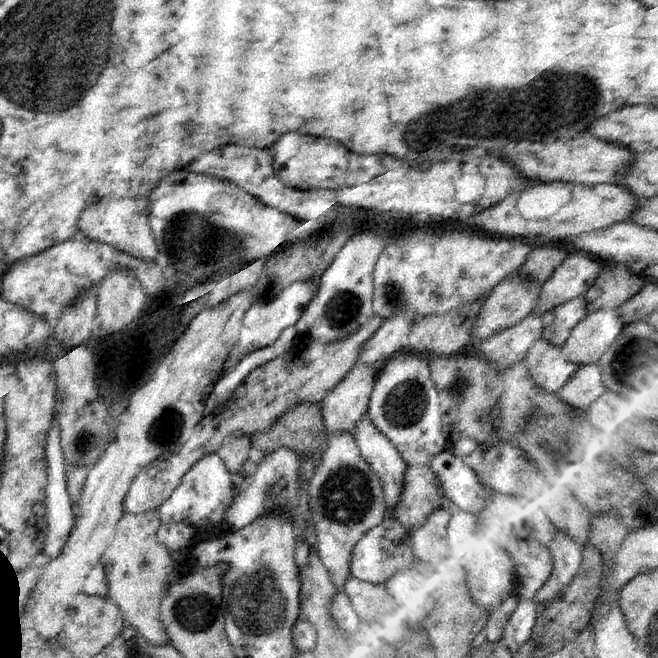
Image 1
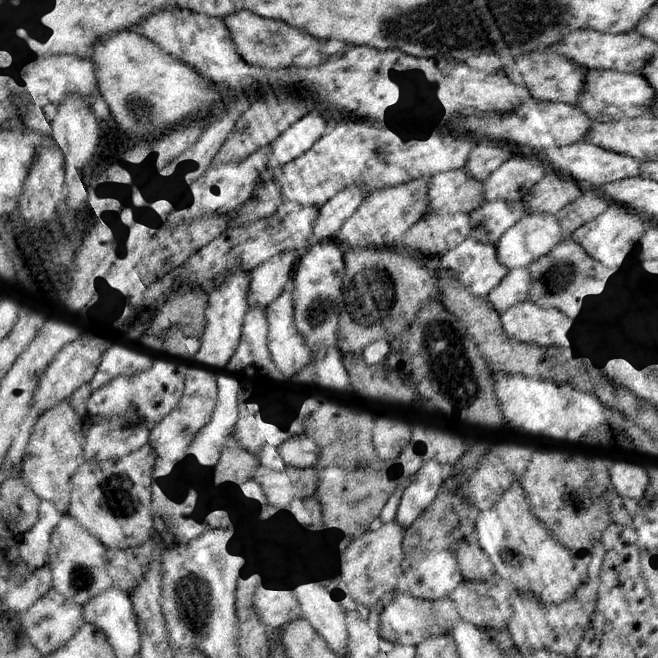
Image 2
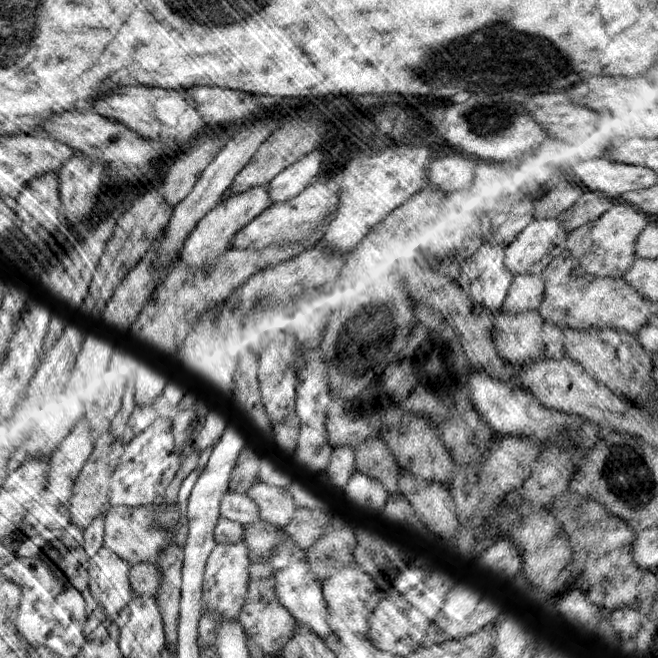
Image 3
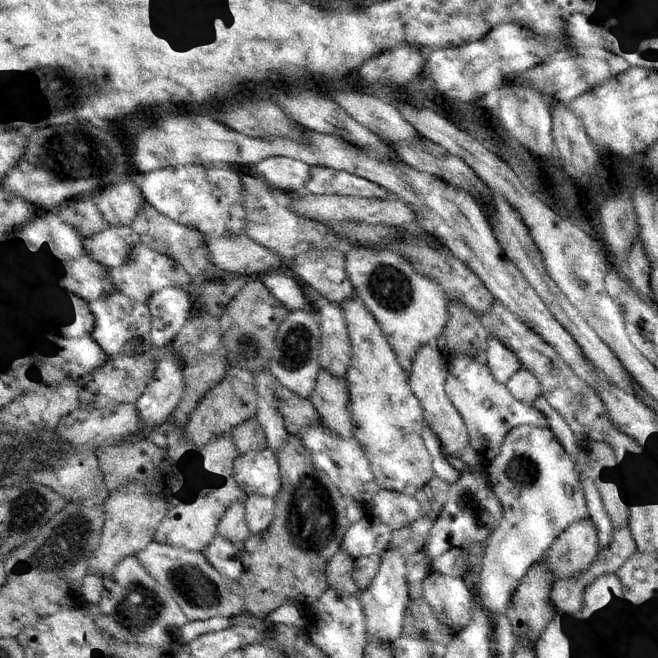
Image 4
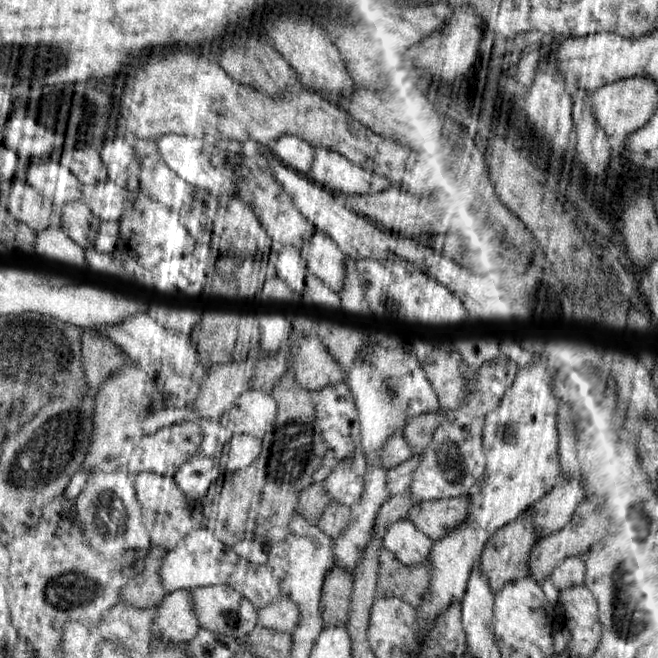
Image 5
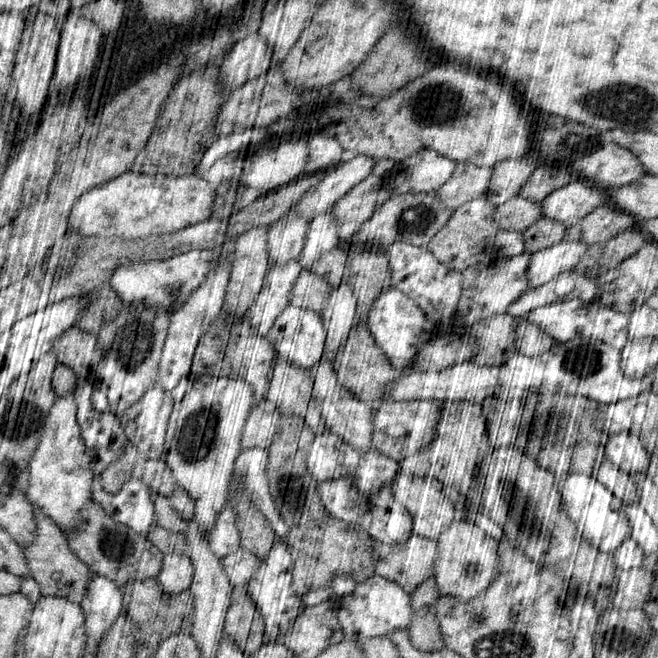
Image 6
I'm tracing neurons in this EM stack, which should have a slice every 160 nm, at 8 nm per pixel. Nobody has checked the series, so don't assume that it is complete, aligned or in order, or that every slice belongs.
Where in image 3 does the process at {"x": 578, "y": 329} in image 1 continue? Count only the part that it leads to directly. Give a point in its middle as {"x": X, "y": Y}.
{"x": 542, "y": 240}

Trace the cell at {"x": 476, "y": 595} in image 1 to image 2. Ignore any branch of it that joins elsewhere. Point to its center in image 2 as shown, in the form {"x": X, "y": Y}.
{"x": 391, "y": 434}

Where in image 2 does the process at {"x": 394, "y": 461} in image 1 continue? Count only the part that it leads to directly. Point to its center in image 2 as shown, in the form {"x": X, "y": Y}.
{"x": 289, "y": 350}

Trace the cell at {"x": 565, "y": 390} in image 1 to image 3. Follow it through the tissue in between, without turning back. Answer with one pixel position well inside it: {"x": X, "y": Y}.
{"x": 524, "y": 294}

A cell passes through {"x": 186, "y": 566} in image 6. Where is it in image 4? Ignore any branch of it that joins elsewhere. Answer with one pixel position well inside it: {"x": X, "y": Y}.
{"x": 449, "y": 597}

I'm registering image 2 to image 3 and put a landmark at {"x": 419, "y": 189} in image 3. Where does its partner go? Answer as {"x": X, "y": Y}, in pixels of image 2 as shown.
{"x": 426, "y": 155}

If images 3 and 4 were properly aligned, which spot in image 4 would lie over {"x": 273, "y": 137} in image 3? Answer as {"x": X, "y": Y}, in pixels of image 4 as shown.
{"x": 315, "y": 132}

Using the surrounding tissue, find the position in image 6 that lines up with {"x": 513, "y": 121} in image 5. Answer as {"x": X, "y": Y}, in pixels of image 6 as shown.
{"x": 110, "y": 102}

